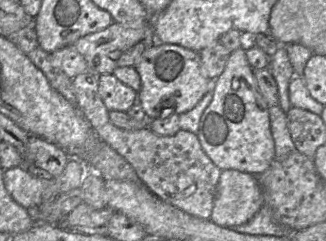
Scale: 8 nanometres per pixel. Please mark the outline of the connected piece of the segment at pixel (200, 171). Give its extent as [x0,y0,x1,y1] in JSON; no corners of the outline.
[72,71,221,219]

